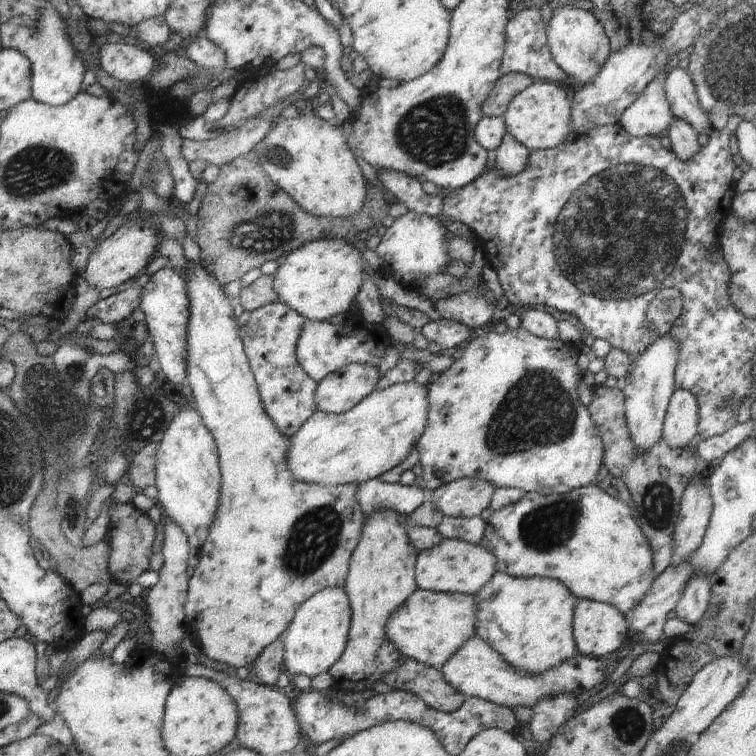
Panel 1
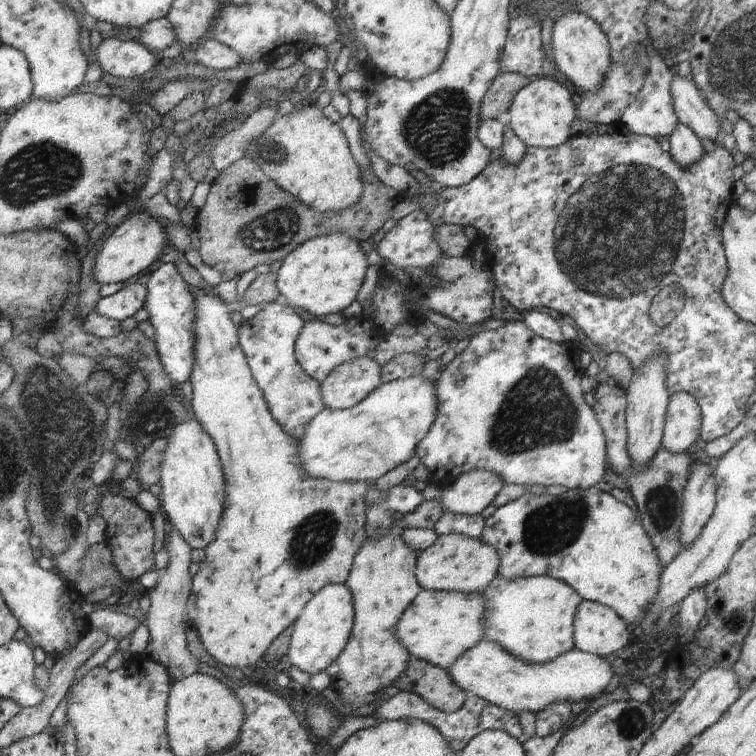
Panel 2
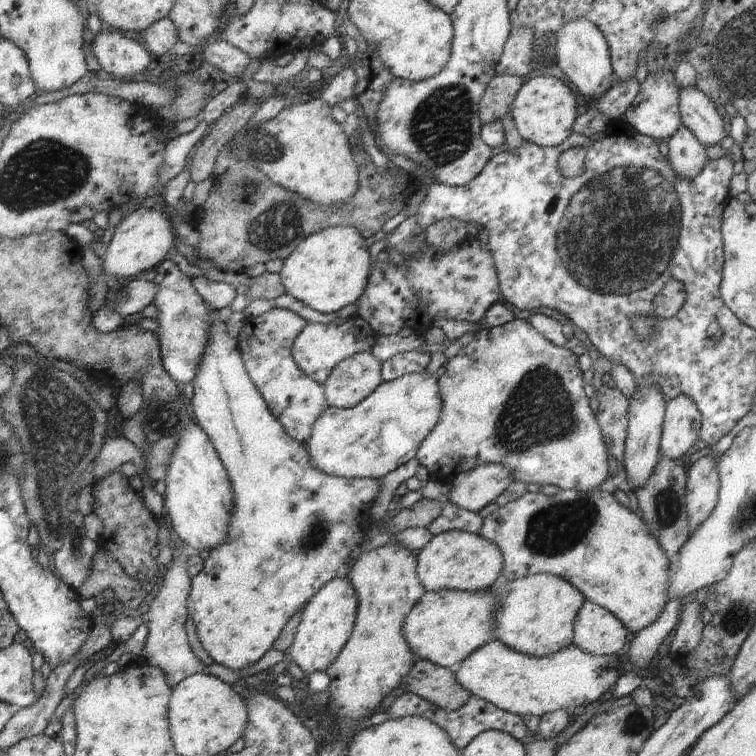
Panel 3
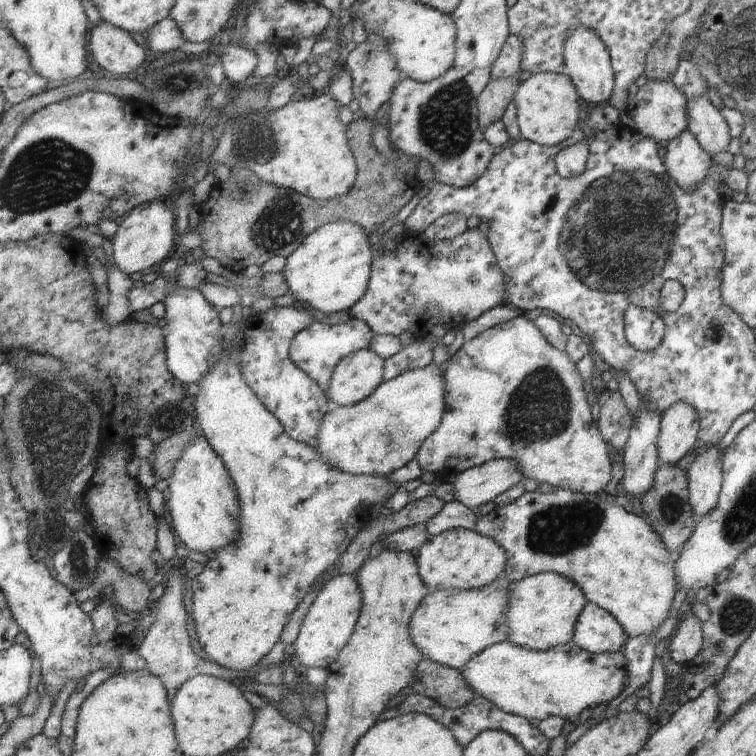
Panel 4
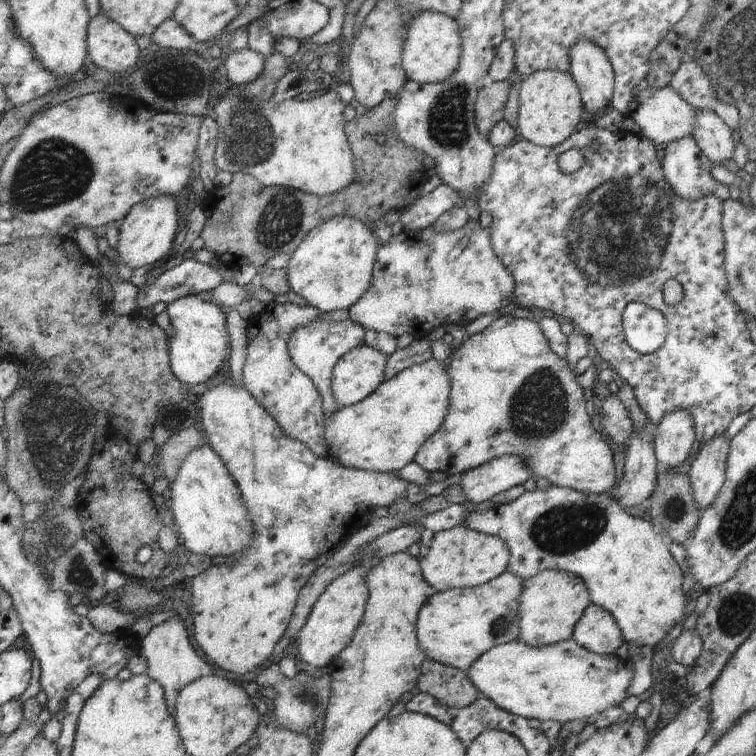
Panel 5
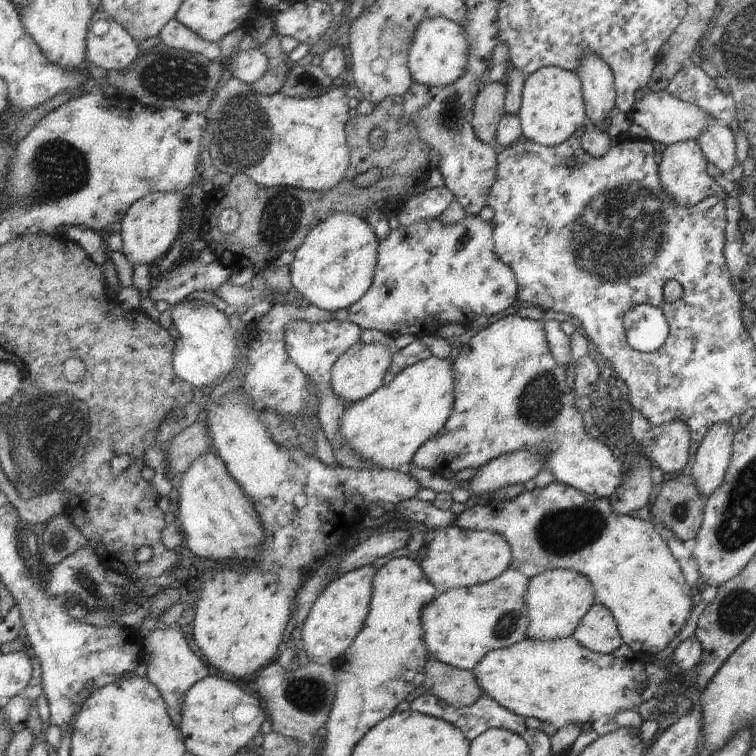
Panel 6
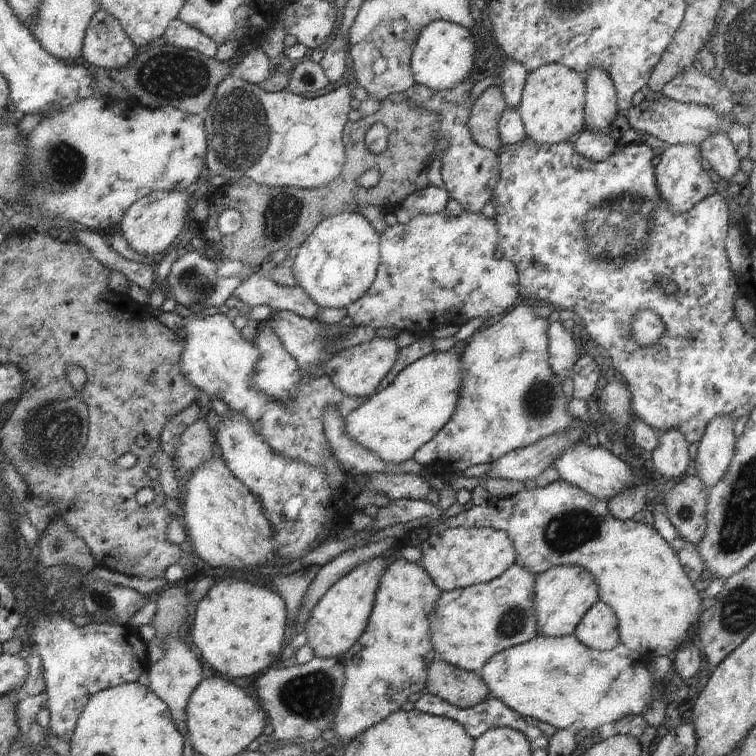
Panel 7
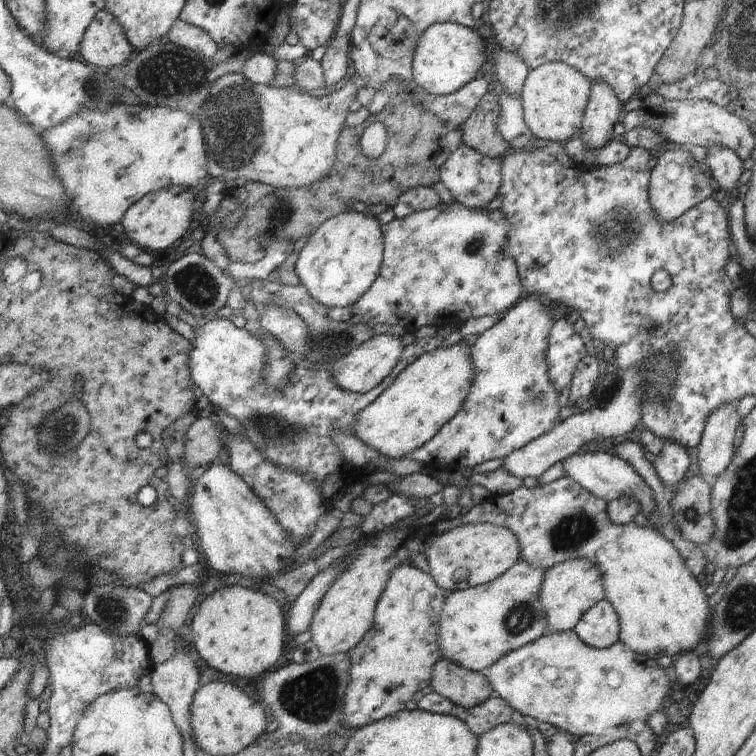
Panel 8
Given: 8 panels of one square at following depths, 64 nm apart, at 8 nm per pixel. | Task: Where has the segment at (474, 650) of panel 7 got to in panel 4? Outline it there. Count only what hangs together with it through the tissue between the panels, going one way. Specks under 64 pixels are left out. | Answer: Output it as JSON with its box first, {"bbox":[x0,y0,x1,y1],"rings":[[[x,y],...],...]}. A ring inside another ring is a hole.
{"bbox":[412,577,511,671],"rings":[[[505,577],[476,590],[434,591],[412,618],[412,638],[425,659],[460,671],[488,646],[507,641],[510,611],[511,588]]]}

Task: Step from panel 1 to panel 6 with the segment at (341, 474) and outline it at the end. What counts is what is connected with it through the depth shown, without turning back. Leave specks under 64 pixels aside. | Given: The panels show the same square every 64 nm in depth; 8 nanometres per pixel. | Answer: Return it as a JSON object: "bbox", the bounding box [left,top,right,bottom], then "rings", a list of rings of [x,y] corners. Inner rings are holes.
{"bbox":[342,356,456,470],"rings":[[[432,356],[410,368],[406,368],[394,382],[386,382],[372,397],[350,405],[342,416],[342,438],[344,442],[364,460],[374,462],[382,469],[398,470],[404,464],[415,463],[415,458],[432,438],[443,433],[448,420],[455,413],[456,370],[454,357],[448,359]]]}

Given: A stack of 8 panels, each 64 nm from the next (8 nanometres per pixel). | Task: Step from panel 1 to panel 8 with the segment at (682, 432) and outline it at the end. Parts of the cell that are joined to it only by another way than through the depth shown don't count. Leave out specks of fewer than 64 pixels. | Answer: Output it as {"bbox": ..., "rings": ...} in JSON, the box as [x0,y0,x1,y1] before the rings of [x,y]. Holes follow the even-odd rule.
{"bbox":[653,438,691,496],"rings":[[[668,438],[663,441],[662,452],[656,456],[653,466],[662,486],[668,490],[668,495],[672,496],[678,482],[685,478],[691,461],[687,449],[680,442]]]}

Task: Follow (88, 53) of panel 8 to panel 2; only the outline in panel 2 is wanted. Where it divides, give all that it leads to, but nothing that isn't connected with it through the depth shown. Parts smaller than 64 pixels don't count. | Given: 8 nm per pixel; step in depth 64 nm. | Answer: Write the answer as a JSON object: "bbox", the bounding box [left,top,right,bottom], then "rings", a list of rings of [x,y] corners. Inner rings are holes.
{"bbox":[99,38,158,78],"rings":[[[105,38],[99,46],[99,64],[105,73],[119,78],[138,78],[155,70],[158,57],[142,42]]]}

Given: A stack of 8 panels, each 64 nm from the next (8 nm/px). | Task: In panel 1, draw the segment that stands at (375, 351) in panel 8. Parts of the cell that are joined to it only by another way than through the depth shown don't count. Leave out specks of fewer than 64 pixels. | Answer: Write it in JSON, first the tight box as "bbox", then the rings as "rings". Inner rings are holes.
{"bbox":[317,363,381,414],"rings":[[[354,363],[329,374],[320,384],[317,392],[319,408],[329,413],[342,414],[355,409],[367,396],[379,389],[381,370],[371,364]]]}

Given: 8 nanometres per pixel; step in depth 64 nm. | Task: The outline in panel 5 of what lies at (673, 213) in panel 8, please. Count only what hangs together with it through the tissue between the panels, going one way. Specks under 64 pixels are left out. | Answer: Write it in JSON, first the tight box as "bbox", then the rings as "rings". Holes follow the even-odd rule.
{"bbox":[661,136,730,201],"rings":[[[684,136],[680,140],[672,141],[666,146],[664,160],[661,161],[662,173],[668,180],[670,188],[676,190],[680,198],[686,200],[701,200],[706,194],[714,194],[720,201],[730,199],[729,188],[711,176],[713,163],[708,160],[706,154],[700,151],[692,136]]]}

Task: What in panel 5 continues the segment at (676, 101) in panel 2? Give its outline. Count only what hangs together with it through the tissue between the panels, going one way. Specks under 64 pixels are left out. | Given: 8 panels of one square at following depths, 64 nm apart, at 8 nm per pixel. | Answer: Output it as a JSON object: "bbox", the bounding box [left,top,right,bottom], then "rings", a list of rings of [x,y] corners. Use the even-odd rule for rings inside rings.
{"bbox":[692,108,736,165],"rings":[[[710,108],[696,110],[696,126],[692,130],[692,137],[696,145],[713,165],[722,165],[728,160],[733,160],[736,154],[733,130],[730,129],[722,118]]]}

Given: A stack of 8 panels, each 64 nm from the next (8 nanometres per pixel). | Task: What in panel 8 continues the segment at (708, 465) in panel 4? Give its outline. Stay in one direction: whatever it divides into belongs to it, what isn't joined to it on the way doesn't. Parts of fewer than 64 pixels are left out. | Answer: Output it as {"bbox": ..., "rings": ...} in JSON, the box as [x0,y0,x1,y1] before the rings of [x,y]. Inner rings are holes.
{"bbox":[698,402,741,483],"rings":[[[734,402],[734,404],[724,404],[716,412],[710,414],[700,444],[698,444],[700,473],[709,483],[714,482],[714,479],[723,474],[724,470],[732,463],[736,450],[734,446],[736,428],[738,428],[738,424],[741,421],[741,417],[738,415],[736,409],[737,404]]]}

